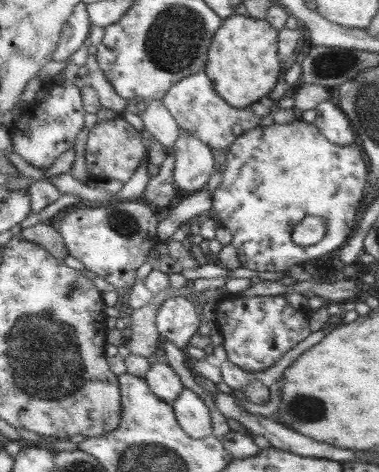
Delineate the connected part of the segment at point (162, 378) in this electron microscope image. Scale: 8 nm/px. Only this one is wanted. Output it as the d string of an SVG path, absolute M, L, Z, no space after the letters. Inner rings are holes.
M158 360L150 364L149 370L144 377L149 385L149 389L163 399L165 403L172 405L172 403L179 397L179 393L183 391L183 384L177 373L171 368L169 363Z

